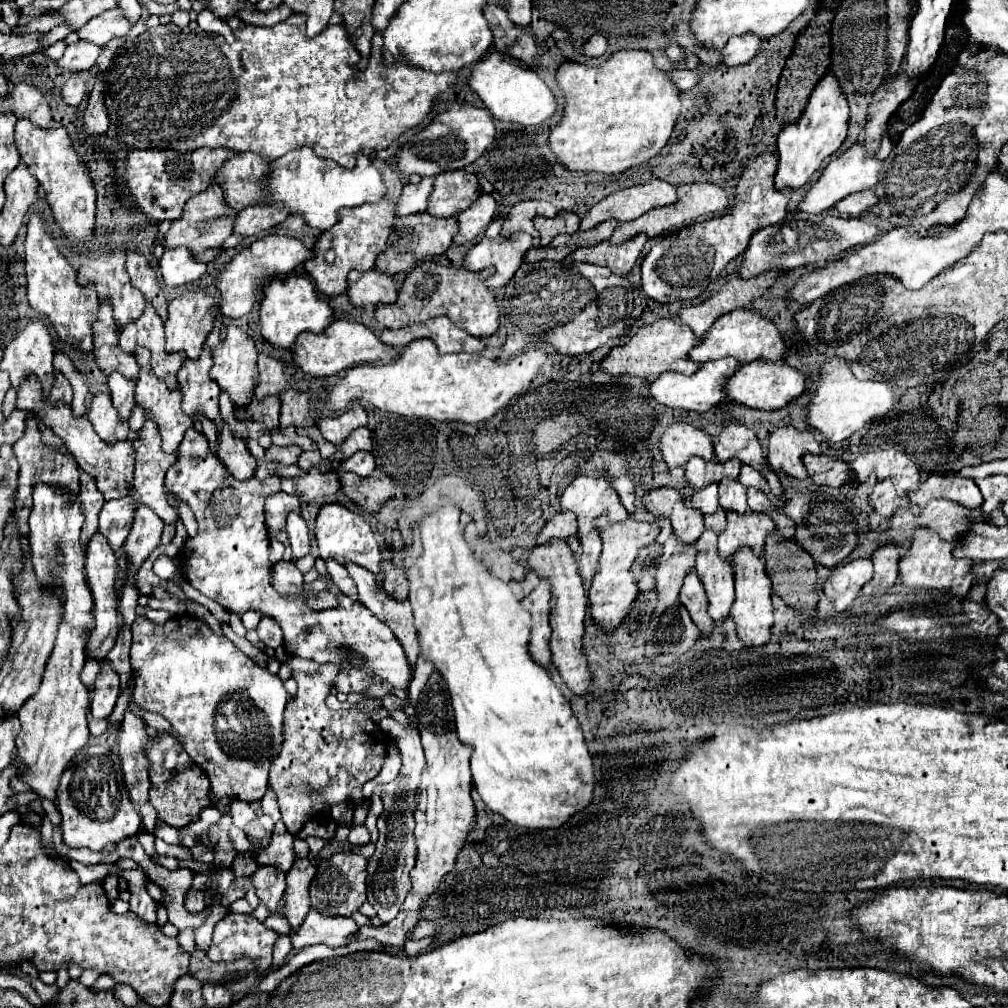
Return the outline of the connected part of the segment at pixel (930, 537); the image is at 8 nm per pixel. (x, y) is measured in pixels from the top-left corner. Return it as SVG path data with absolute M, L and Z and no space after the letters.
M919 527L913 533L913 545L907 551L907 557L899 561L899 575L901 575L901 583L907 585L909 589L941 589L941 591L955 591L955 593L963 593L971 587L973 579L965 579L967 575L971 575L971 567L975 563L971 563L971 559L955 559L953 555L955 543L939 539L939 535L935 535L935 531Z

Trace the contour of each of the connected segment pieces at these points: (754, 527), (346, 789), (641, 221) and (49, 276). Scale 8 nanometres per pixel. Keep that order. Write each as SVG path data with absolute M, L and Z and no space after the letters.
M727 511L727 527L719 533L719 555L723 559L731 559L741 545L749 545L757 555L761 555L767 533L773 529L775 523L771 523L769 515L757 511L735 515L735 511Z
M287 655L285 665L291 669L291 677L297 681L299 689L293 701L285 707L283 721L283 747L275 763L271 765L269 785L279 797L281 819L291 835L297 835L303 829L305 817L313 817L313 799L321 797L327 805L337 805L355 789L361 789L367 781L371 781L383 767L385 751L383 751L383 731L379 723L373 721L373 733L369 733L369 715L347 715L349 723L345 723L345 715L331 711L325 705L331 687L335 685L335 677L341 671L339 663L315 663L311 659L299 659Z
M691 183L691 185L681 185L679 187L679 199L677 203L673 205L667 205L667 207L661 207L661 209L655 209L655 211L649 211L647 215L641 215L639 219L631 221L631 223L621 223L615 233L611 235L611 243L623 243L639 233L645 231L647 237L657 237L657 235L663 235L665 231L669 229L681 229L685 225L689 225L689 221L695 221L697 217L703 217L707 213L719 213L719 211L725 211L729 207L729 195L715 183Z
M33 213L27 223L27 237L25 237L25 273L27 273L27 299L29 305L45 315L53 327L57 329L59 339L67 343L77 343L77 347L91 353L91 323L97 321L97 307L99 297L95 297L95 287L91 283L79 285L77 273L67 261L67 257L57 249L55 239L51 237L47 223L41 215Z

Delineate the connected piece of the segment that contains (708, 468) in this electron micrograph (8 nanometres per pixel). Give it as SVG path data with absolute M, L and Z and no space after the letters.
M689 459L687 465L685 465L685 479L701 489L709 483L719 483L721 479L725 477L739 477L739 469L741 469L741 463L737 459L729 459L729 463L719 463L715 459L711 461L705 461L705 459Z

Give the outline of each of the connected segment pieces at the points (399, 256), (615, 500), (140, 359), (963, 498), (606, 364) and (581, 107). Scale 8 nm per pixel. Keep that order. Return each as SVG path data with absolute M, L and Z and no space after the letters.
M415 213L415 215L399 217L395 221L395 229L389 235L387 249L375 261L375 269L383 271L383 273L389 273L389 275L395 275L395 273L401 273L401 271L407 271L407 269L415 267L419 261L431 259L433 255L441 255L451 245L457 229L459 229L457 217L439 219L439 217L429 215L429 213Z
M575 477L573 483L561 495L561 507L563 511L575 511L581 533L593 527L593 521L605 511L611 523L629 519L629 511L621 505L615 489L603 477Z
M137 347L135 349L135 357L137 357L137 365L139 365L139 379L137 379L137 387L135 387L135 401L141 407L145 407L145 411L149 411L153 421L159 425L161 439L163 439L163 451L177 451L185 431L189 427L193 427L193 419L189 415L185 415L181 411L181 407L179 407L179 403L181 403L179 389L167 391L165 383L161 379L157 379L155 373L151 371L151 353L145 347Z
M959 475L929 477L917 491L909 493L909 499L921 507L931 499L951 499L969 509L979 507L983 503L983 495L975 481Z
M659 319L651 325L643 325L631 339L629 343L621 347L613 347L611 353L603 359L601 367L603 371L611 375L641 375L643 379L655 379L657 375L665 371L681 371L681 373L695 373L701 365L689 359L689 351L697 347L703 339L693 335L693 331L675 319Z
M623 49L611 55L609 61L601 67L565 61L557 71L557 83L565 95L565 115L551 131L549 147L553 155L573 171L595 171L613 175L645 163L667 145L675 121L681 113L681 91L675 87L665 71L655 67L649 51Z

